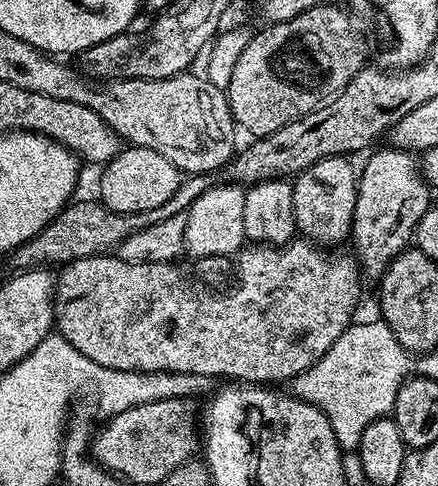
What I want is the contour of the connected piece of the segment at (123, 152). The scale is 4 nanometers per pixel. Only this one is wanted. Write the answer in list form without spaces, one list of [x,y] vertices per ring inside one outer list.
[[[141,145],[121,148],[115,159],[103,166],[102,172],[99,200],[110,211],[119,213],[141,213],[162,206],[179,190],[182,180],[180,170],[174,167],[174,163],[170,163],[170,159]]]

